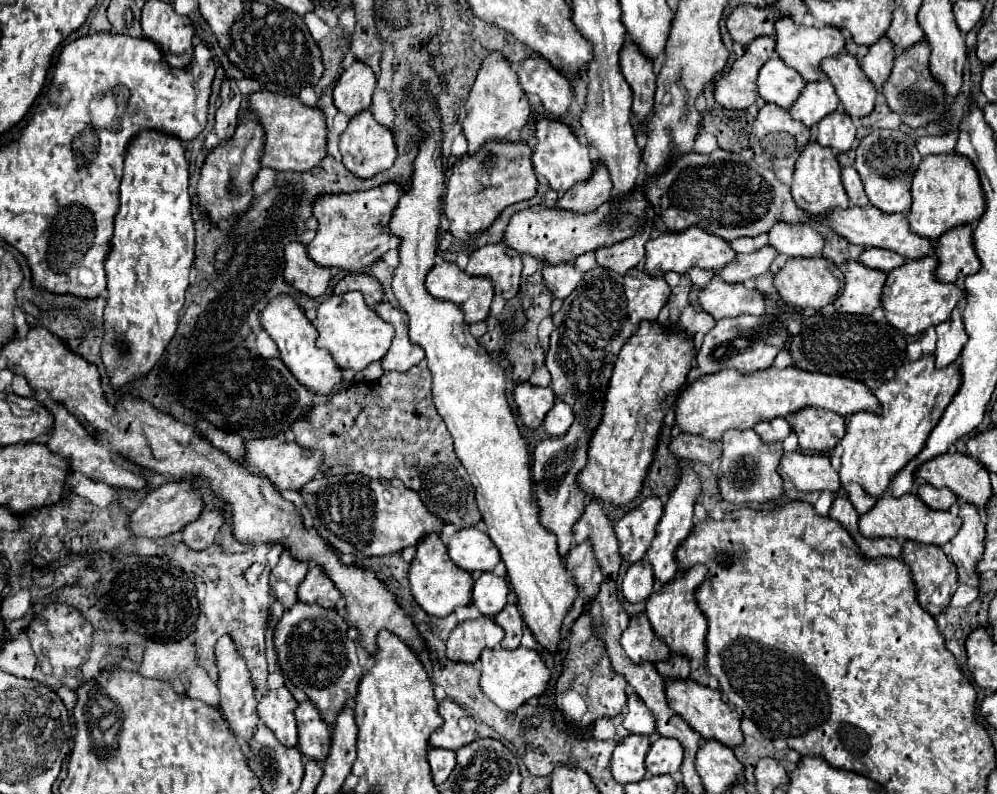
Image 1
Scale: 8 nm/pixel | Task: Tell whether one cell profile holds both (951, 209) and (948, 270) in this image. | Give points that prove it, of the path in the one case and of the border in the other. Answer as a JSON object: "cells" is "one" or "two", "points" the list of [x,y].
{"cells":"two","points":[[935,241],[938,238],[940,238],[942,234],[948,232],[949,229],[955,228],[956,226],[961,226],[962,224],[971,224],[974,226]]}

